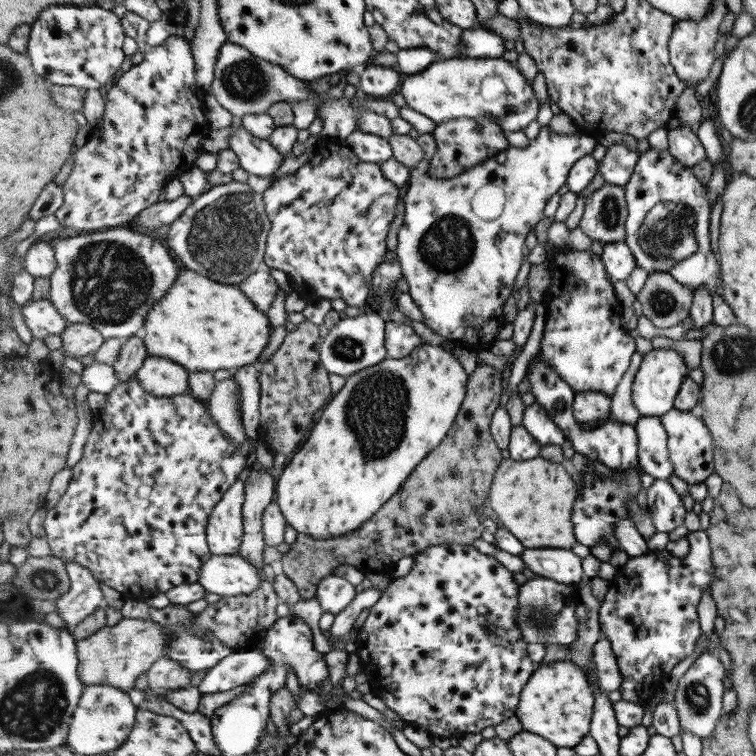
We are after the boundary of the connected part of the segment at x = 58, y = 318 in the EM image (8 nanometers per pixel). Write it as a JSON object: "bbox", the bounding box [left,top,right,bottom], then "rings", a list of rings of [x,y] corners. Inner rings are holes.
{"bbox":[21,298,69,340],"rings":[[[49,298],[32,300],[22,308],[21,314],[33,338],[37,339],[45,340],[49,335],[62,335],[69,325]]]}

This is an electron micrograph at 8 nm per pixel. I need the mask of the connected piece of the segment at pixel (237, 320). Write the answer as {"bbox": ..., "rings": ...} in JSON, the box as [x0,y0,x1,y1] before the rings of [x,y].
{"bbox":[144,267,274,372],"rings":[[[183,267],[173,290],[147,314],[144,326],[148,356],[169,358],[190,372],[227,369],[233,371],[259,361],[271,341],[274,327],[237,285],[217,282],[189,267]]]}

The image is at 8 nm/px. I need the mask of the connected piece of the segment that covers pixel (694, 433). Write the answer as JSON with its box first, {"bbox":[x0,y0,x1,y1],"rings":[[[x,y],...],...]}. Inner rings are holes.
{"bbox":[661,409,713,485],"rings":[[[673,409],[663,415],[661,421],[668,435],[668,450],[676,476],[683,479],[687,485],[703,483],[703,480],[713,472],[711,438],[707,432],[709,428],[703,426],[701,418],[695,418],[691,412],[683,412],[679,409]]]}

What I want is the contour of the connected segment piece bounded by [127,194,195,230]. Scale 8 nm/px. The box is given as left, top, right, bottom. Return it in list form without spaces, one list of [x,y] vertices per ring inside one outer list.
[[[183,194],[172,201],[164,200],[153,204],[147,210],[143,210],[139,216],[135,216],[132,224],[128,225],[127,228],[138,229],[141,225],[141,227],[147,227],[147,229],[158,230],[163,225],[171,226],[181,216],[182,212],[189,208],[194,199]]]

